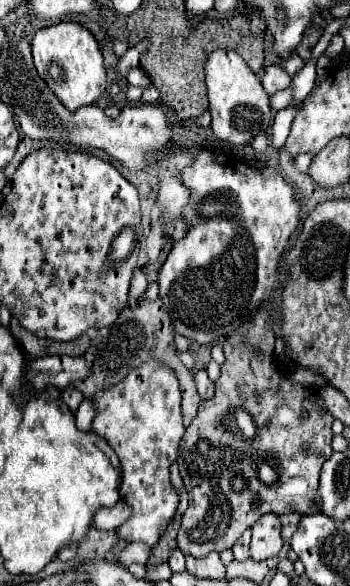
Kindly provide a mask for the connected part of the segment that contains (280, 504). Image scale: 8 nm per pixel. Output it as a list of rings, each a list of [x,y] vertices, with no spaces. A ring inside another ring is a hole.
[[[260,308],[254,316],[254,320],[248,324],[248,344],[240,344],[236,336],[228,336],[224,342],[224,356],[226,362],[222,366],[220,378],[216,382],[216,394],[210,400],[202,400],[198,408],[198,416],[192,420],[192,424],[186,428],[180,448],[178,448],[178,466],[180,474],[184,478],[184,486],[190,498],[188,510],[182,516],[182,524],[178,530],[178,548],[184,554],[190,556],[208,556],[210,552],[222,552],[226,548],[232,548],[234,542],[244,534],[246,528],[252,528],[260,516],[268,514],[288,514],[298,512],[302,516],[306,514],[320,514],[320,470],[324,460],[332,454],[332,416],[322,406],[322,400],[312,388],[304,388],[298,384],[292,384],[284,372],[280,372],[274,366],[272,356],[252,358],[248,356],[252,348],[262,348],[264,354],[272,350],[272,344],[276,342],[276,336],[270,330],[268,312]],[[244,410],[252,416],[252,422],[256,426],[256,436],[246,438],[236,422],[236,412]],[[262,462],[268,462],[274,472],[278,474],[276,484],[264,486],[258,480],[258,468]]]

